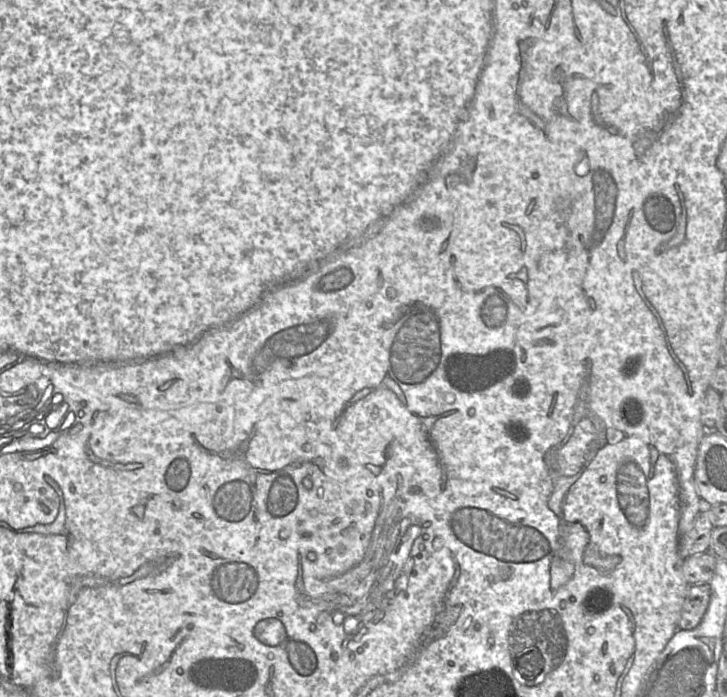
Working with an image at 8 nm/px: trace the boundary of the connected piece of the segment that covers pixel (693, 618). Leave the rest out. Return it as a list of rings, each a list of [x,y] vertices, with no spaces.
[[[709,583],[691,584],[683,603],[679,629],[694,629],[702,620],[710,601]]]

